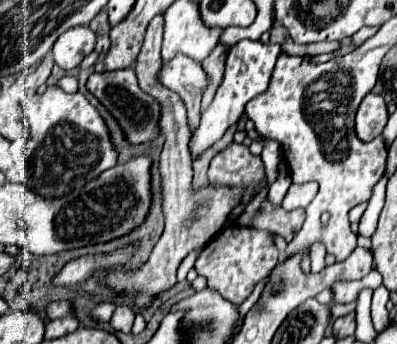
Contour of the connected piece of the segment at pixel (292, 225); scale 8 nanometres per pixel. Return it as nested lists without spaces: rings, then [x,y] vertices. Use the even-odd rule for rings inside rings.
[[[264,202],[252,224],[260,230],[280,234],[286,242],[292,242],[292,238],[304,224],[304,210],[298,208],[288,212],[282,210],[282,206],[272,206],[270,202]]]

